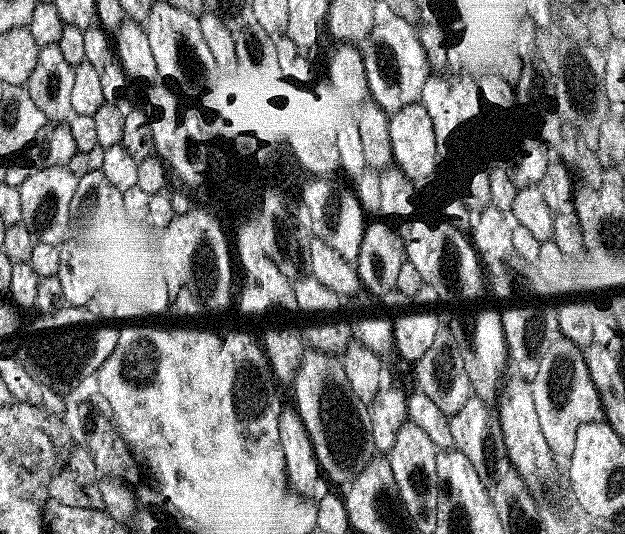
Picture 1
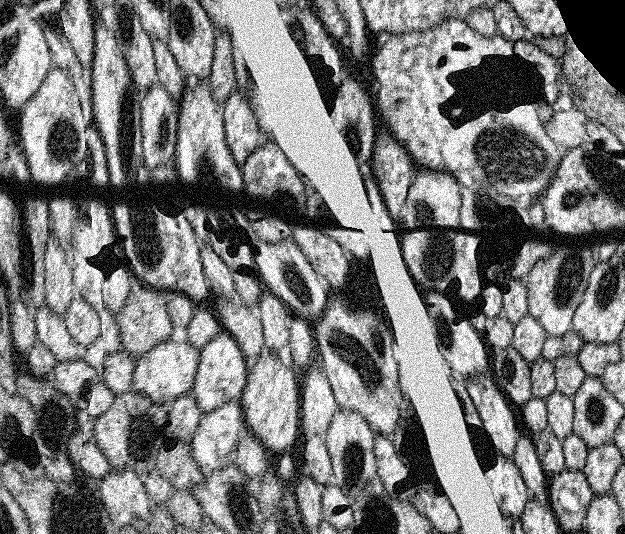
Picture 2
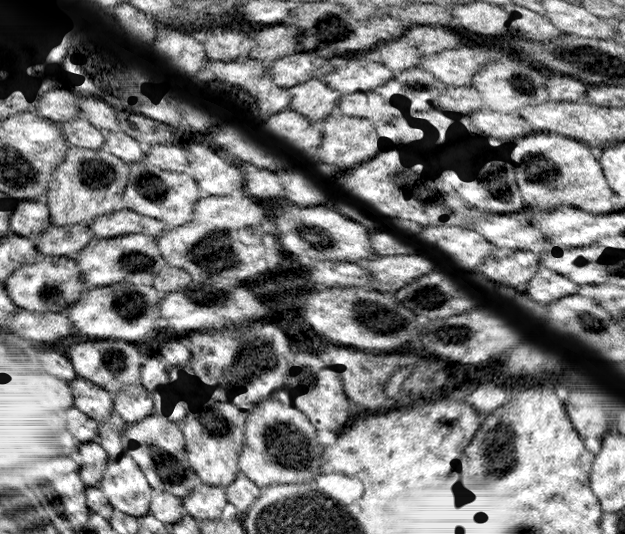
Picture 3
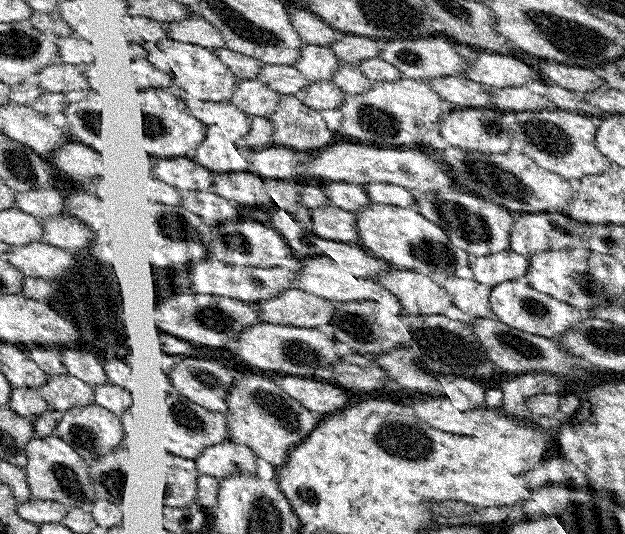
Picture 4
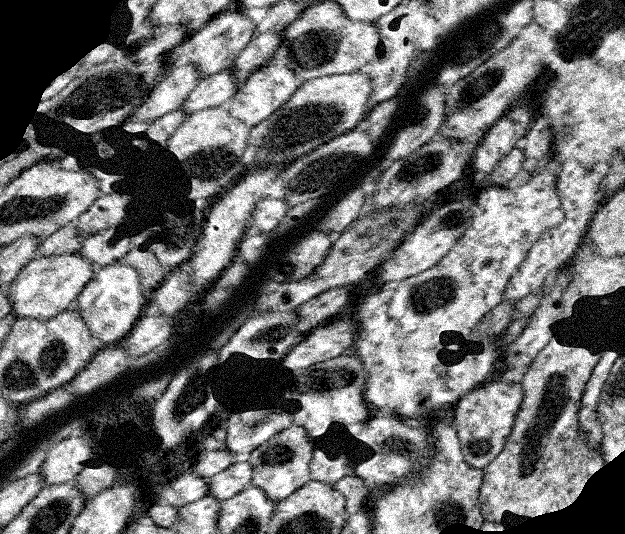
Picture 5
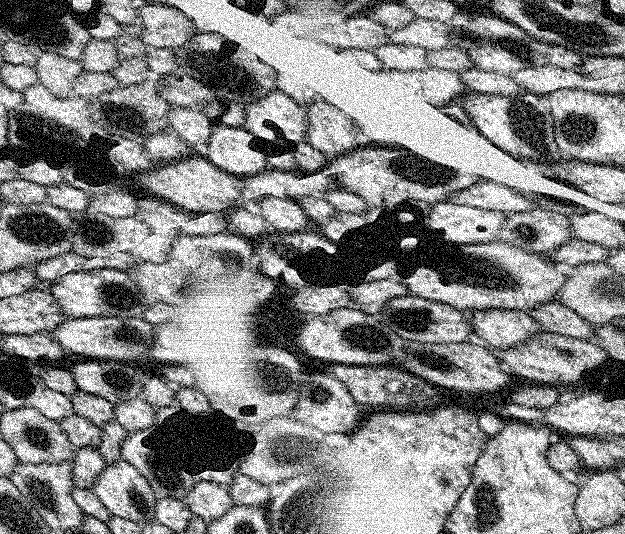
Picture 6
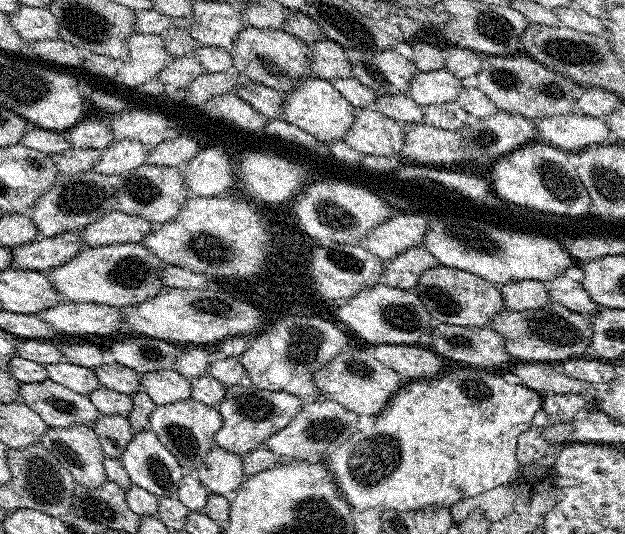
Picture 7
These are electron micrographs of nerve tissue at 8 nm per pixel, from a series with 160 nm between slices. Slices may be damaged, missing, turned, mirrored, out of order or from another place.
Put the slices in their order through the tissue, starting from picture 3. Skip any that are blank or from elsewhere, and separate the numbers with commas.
3, 6, 2, 7, 1, 4, 5

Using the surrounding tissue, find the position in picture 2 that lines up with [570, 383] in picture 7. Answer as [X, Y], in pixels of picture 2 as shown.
[342, 9]

